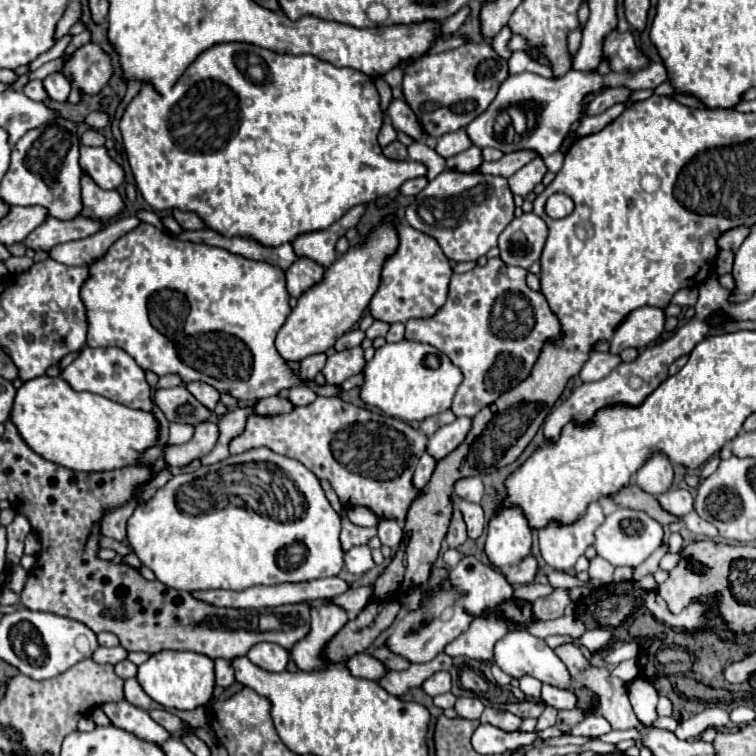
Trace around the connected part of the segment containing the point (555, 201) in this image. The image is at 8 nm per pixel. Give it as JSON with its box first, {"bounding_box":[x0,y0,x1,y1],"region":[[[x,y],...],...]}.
{"bounding_box":[552,193,574,219],"region":[[[564,193],[552,195],[552,218],[561,219],[569,215],[574,209],[574,202]]]}

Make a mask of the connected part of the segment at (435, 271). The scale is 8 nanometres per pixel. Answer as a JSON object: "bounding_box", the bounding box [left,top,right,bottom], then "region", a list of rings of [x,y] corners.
{"bounding_box":[369,225,453,323],"region":[[[397,225],[397,231],[399,231],[399,249],[393,257],[385,261],[381,271],[381,285],[369,303],[371,315],[387,323],[395,321],[407,323],[413,317],[435,315],[447,299],[447,285],[453,275],[449,259],[443,255],[435,239],[423,235],[421,231],[409,225]]]}

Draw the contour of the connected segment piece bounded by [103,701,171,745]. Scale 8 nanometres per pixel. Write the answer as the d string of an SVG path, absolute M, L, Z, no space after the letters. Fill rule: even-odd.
M127 701L105 703L103 711L115 727L125 729L125 731L129 731L129 733L133 733L145 741L161 745L163 741L167 741L171 737L159 723L155 723L149 717L149 713L145 709L137 709L135 705L129 705Z

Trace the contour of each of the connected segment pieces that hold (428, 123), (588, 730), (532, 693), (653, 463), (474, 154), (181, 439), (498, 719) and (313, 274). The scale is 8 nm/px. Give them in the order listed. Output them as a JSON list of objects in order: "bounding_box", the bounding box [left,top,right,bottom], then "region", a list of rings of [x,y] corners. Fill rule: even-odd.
[{"bounding_box":[403,43,509,137],"region":[[[467,43],[457,49],[437,53],[437,55],[425,55],[419,61],[407,65],[405,77],[403,77],[403,95],[405,95],[405,101],[409,103],[409,107],[419,117],[425,133],[431,137],[441,137],[445,133],[467,127],[475,117],[485,113],[485,109],[489,109],[489,105],[493,103],[497,89],[501,87],[501,83],[507,77],[509,77],[507,59],[499,57],[489,43]]]},{"bounding_box":[569,715,611,737],"region":[[[595,715],[595,717],[587,717],[585,721],[581,721],[575,729],[569,731],[569,735],[585,735],[585,737],[599,737],[599,735],[605,735],[611,731],[611,725],[601,717],[601,715]]]},{"bounding_box":[519,677,541,699],"region":[[[521,677],[519,679],[519,689],[529,697],[529,699],[539,699],[541,697],[541,683],[533,677]]]},{"bounding_box":[635,453,673,495],"region":[[[653,453],[653,457],[649,457],[649,461],[645,461],[645,465],[637,471],[635,481],[651,495],[665,493],[673,483],[673,463],[665,457],[665,453]]]},{"bounding_box":[447,147,483,173],"region":[[[469,147],[467,151],[447,159],[447,167],[455,169],[455,171],[461,171],[461,173],[473,173],[481,167],[481,163],[483,163],[483,157],[481,157],[479,147]]]},{"bounding_box":[169,423,193,443],"region":[[[171,423],[169,425],[169,443],[185,443],[189,437],[193,437],[193,425],[181,425],[181,423]]]},{"bounding_box":[481,707,523,731],"region":[[[487,707],[481,715],[481,723],[489,723],[489,725],[495,725],[503,731],[517,731],[523,723],[521,717],[509,713],[509,711],[495,711],[491,707]]]},{"bounding_box":[285,257,323,297],"region":[[[297,257],[297,261],[285,271],[287,275],[287,291],[291,297],[299,297],[303,291],[313,287],[323,277],[323,267],[317,265],[313,259]]]}]

